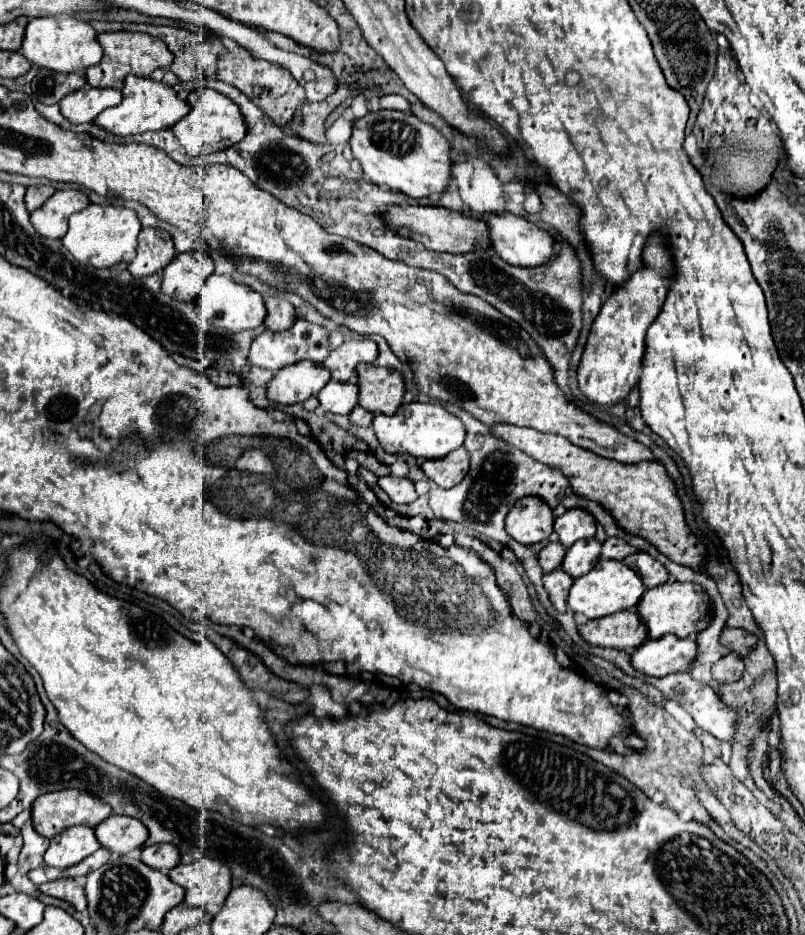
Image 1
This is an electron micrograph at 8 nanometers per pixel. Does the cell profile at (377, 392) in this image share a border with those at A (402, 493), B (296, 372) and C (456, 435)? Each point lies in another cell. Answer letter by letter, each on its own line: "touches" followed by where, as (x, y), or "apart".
A: apart
B: apart
C: touches (389, 414)

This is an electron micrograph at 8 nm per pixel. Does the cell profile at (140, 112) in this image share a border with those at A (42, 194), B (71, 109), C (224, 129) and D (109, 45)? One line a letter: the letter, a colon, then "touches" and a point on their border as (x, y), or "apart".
A: apart
B: touches (110, 106)
C: touches (182, 116)
D: touches (133, 74)

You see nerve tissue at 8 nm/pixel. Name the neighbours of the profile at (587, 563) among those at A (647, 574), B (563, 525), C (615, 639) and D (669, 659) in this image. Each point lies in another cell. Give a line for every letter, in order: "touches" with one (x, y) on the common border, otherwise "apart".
A: apart
B: touches (578, 540)
C: apart
D: apart

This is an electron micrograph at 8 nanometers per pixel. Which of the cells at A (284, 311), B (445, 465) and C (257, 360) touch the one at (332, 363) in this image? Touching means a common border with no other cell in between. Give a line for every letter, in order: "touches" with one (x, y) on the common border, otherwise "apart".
A: apart
B: apart
C: touches (325, 357)

